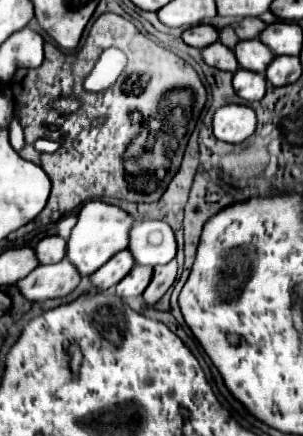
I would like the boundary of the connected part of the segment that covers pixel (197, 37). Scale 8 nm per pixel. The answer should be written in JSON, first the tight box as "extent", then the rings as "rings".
{"extent":[181,24,217,48],"rings":[[[199,24],[199,26],[191,26],[187,28],[183,34],[181,34],[183,42],[193,46],[193,48],[203,48],[203,46],[209,46],[213,42],[217,42],[217,30],[213,26],[207,26],[207,24]]]}

